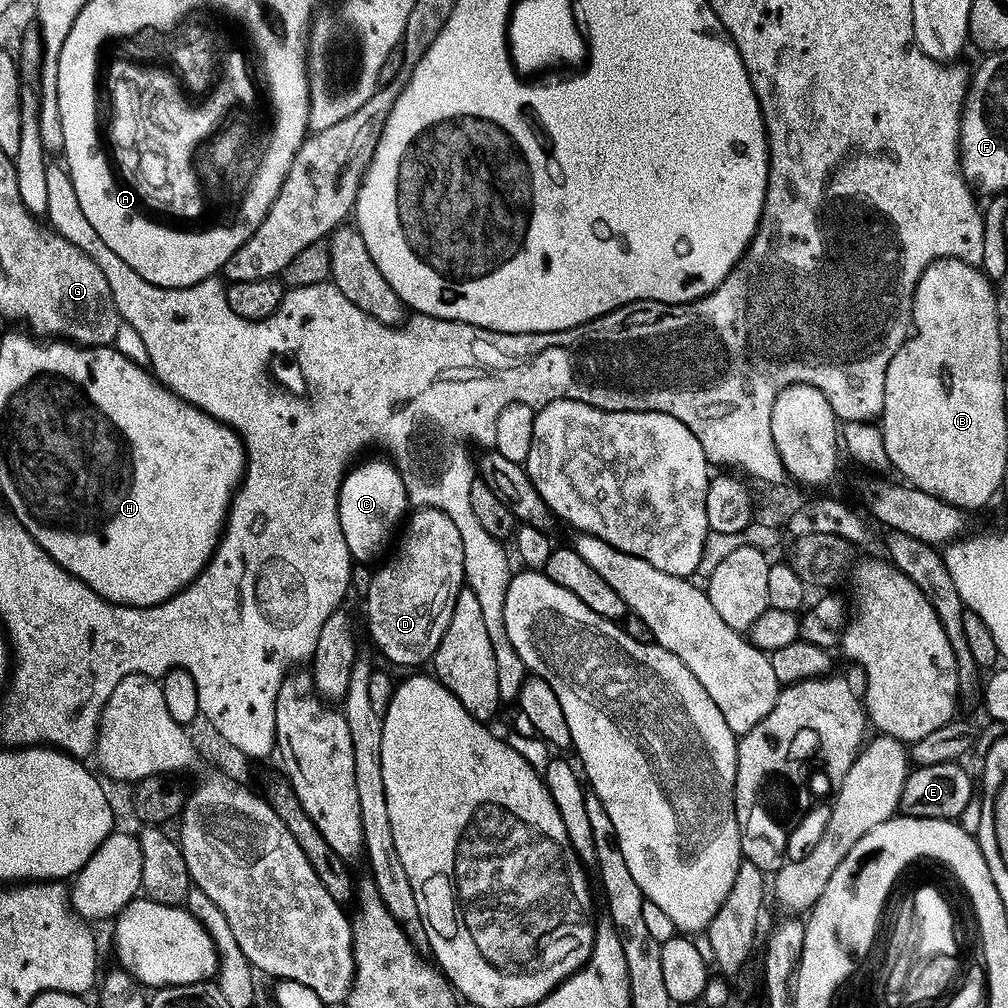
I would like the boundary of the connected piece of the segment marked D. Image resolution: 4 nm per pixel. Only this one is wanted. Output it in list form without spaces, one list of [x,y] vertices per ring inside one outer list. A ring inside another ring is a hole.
[[[417,508],[407,520],[403,525],[404,537],[396,553],[373,574],[368,584],[368,632],[377,650],[390,663],[408,668],[404,670],[412,670],[415,664],[427,665],[438,650],[438,642],[442,642],[446,626],[450,626],[450,614],[454,614],[456,596],[465,587],[466,581],[462,534],[458,534],[458,526],[450,522],[447,514],[441,508]]]

